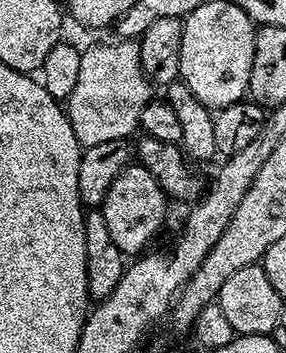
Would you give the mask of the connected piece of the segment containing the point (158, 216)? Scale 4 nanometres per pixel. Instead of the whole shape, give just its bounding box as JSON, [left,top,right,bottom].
[99,162,166,258]

